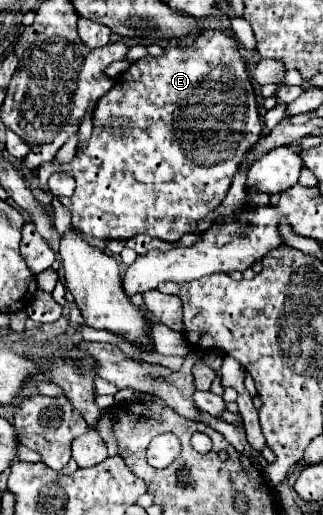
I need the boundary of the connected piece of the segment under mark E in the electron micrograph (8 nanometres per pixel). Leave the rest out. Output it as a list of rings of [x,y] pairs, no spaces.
[[[208,29],[208,31],[202,31],[202,35],[198,37],[198,43],[194,43],[194,47],[190,51],[182,51],[176,43],[168,43],[166,53],[162,57],[138,59],[126,73],[118,75],[116,85],[96,103],[94,133],[92,133],[88,147],[84,147],[80,153],[76,153],[74,161],[64,167],[50,161],[50,163],[46,163],[46,167],[38,169],[40,189],[44,189],[48,193],[48,179],[52,173],[72,175],[76,179],[76,191],[72,197],[60,197],[60,201],[70,209],[74,229],[82,231],[88,237],[110,241],[110,239],[130,239],[138,233],[144,233],[144,235],[150,235],[150,237],[156,237],[162,241],[178,241],[182,235],[194,233],[198,227],[198,219],[212,213],[224,201],[224,197],[230,189],[230,183],[234,179],[234,173],[238,171],[244,155],[258,143],[260,133],[262,133],[262,121],[260,121],[260,107],[256,101],[256,91],[254,91],[254,85],[252,85],[252,79],[248,73],[248,63],[240,55],[234,31],[232,29]]]

